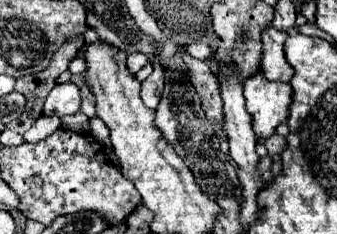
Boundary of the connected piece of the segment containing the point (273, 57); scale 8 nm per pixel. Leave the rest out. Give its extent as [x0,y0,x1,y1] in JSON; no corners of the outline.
[262,27,294,83]

